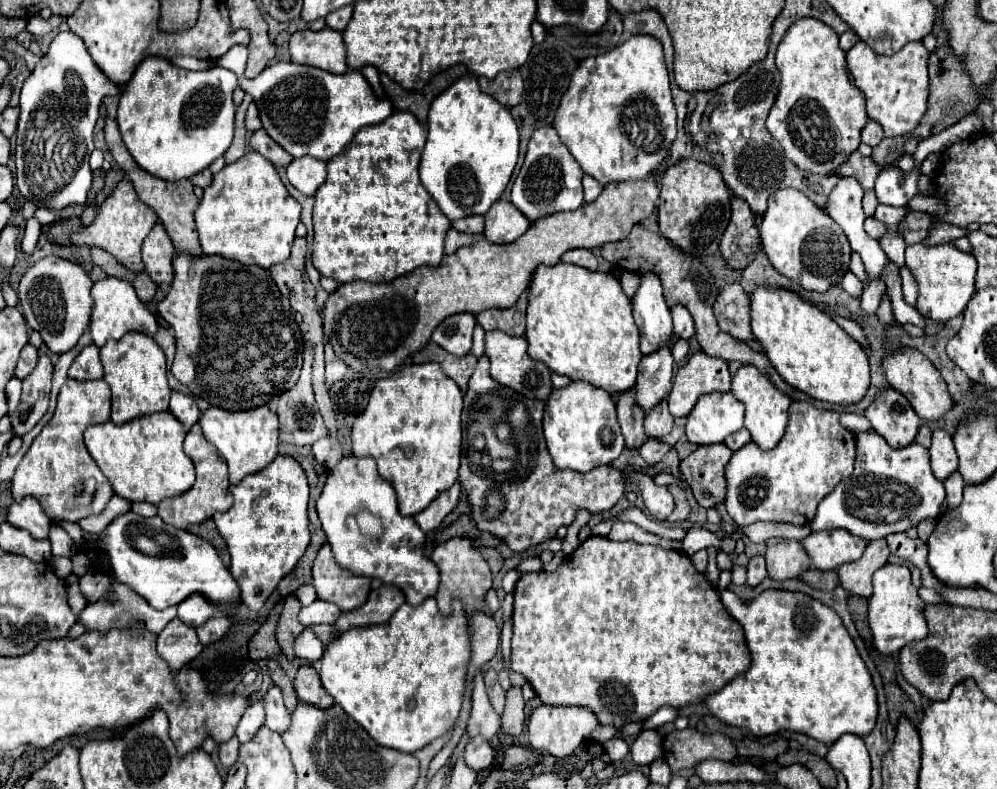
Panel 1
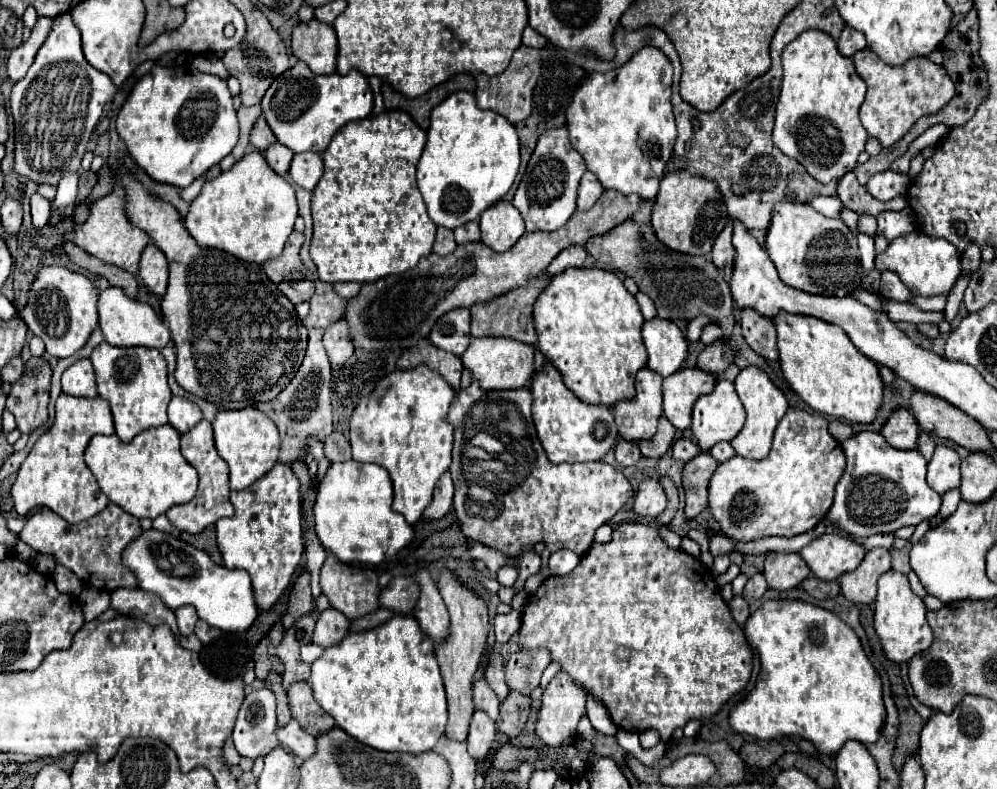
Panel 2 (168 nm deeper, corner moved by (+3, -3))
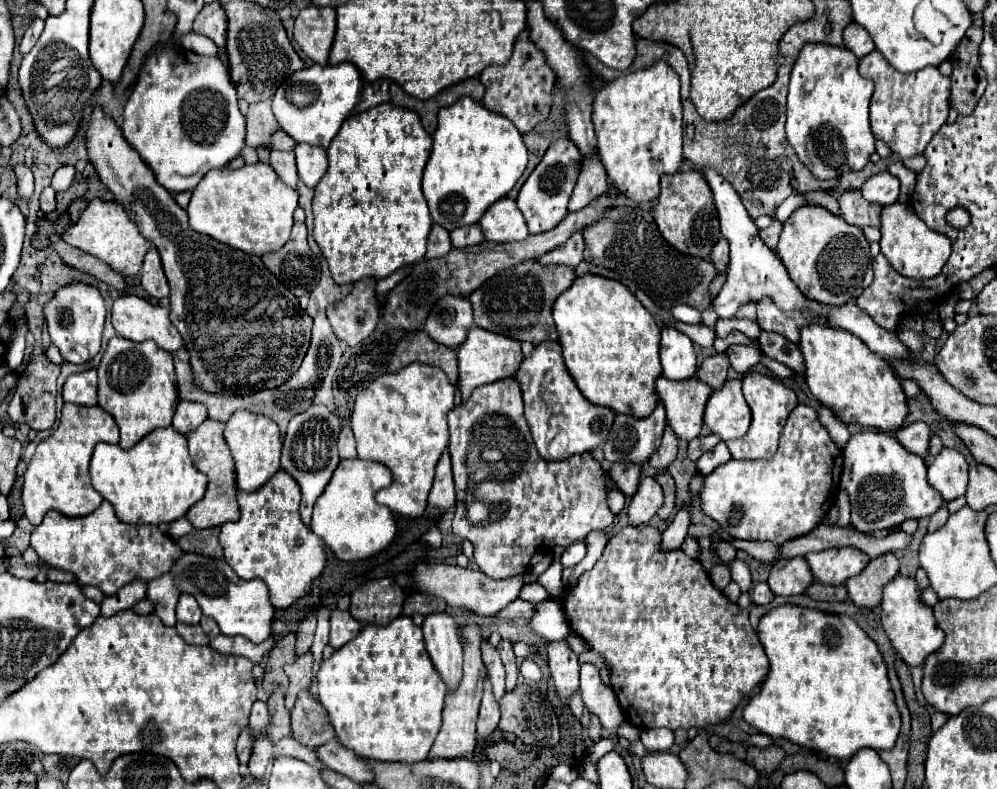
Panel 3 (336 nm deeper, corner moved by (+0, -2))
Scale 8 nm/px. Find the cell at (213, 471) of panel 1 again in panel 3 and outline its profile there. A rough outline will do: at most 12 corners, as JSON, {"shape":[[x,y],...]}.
{"shape":[[223,422],[187,434],[207,478],[205,496],[185,518],[211,528],[239,518],[235,468]]}

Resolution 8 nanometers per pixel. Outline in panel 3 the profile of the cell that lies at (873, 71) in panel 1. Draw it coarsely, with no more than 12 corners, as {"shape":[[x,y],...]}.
{"shape":[[873,50],[871,130],[901,160],[945,124],[951,84],[935,66],[901,74]]}

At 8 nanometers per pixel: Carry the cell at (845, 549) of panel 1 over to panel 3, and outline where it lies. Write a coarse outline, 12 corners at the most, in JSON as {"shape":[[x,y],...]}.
{"shape":[[829,548],[805,556],[823,584],[843,584],[869,556],[857,548]]}

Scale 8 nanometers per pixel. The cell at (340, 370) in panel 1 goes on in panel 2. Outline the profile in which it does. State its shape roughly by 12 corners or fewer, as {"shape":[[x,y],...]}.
{"shape":[[344,317],[324,331],[334,367],[352,357],[354,345]]}

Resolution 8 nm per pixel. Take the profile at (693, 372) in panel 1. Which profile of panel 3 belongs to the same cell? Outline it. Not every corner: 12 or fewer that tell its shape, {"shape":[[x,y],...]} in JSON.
{"shape":[[697,376],[657,378],[667,424],[681,440],[697,438],[713,388]]}

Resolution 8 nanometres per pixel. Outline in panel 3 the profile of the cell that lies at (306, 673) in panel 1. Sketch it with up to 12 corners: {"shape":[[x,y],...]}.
{"shape":[[309,690],[291,710],[295,740],[311,748],[335,740],[327,710]]}

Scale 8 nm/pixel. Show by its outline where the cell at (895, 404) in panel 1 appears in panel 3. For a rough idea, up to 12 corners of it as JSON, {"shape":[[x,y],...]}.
{"shape":[[925,422],[905,424],[895,436],[909,452],[925,456],[931,432]]}

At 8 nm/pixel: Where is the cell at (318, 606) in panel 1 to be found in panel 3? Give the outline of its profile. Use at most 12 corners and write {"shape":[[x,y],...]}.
{"shape":[[331,612],[329,646],[341,648],[361,632],[349,612]]}

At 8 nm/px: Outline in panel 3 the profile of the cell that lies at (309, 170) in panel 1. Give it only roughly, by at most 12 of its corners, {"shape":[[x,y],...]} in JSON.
{"shape":[[297,144],[297,170],[307,188],[327,172],[325,150]]}

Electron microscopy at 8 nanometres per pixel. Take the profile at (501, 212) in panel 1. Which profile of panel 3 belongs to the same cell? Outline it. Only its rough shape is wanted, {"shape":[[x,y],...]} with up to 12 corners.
{"shape":[[499,198],[479,220],[485,240],[521,242],[525,218]]}

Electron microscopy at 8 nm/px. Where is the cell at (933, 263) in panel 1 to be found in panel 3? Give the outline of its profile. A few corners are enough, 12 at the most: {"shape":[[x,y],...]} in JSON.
{"shape":[[907,204],[883,208],[881,252],[901,276],[929,280],[951,240]]}

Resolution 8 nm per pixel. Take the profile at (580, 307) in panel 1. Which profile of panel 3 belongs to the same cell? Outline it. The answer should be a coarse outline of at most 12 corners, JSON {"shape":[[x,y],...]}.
{"shape":[[621,282],[553,304],[565,366],[597,406],[655,408],[659,332]]}

